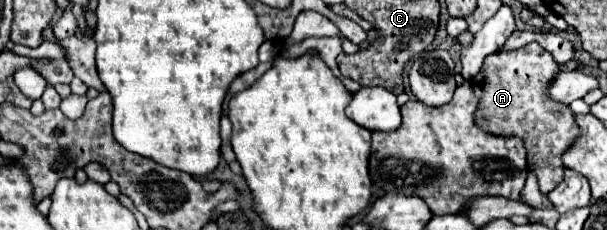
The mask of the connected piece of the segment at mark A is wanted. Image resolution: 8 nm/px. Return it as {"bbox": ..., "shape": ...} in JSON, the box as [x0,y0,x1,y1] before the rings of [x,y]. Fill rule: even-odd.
{"bbox":[472,44,578,194],"shape":[[[528,44],[514,52],[496,52],[484,60],[478,78],[472,80],[474,94],[480,104],[476,124],[496,136],[520,136],[528,150],[528,164],[534,166],[540,190],[548,194],[562,180],[562,154],[566,146],[578,138],[578,124],[568,104],[558,104],[548,98],[548,86],[558,74],[558,62],[542,50],[540,44]]]}

